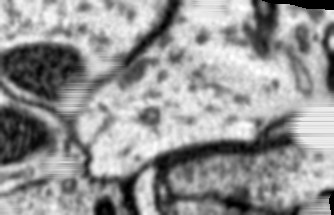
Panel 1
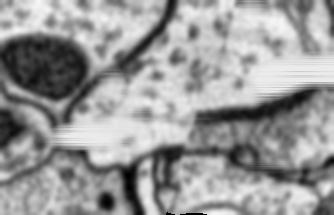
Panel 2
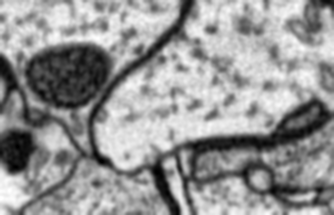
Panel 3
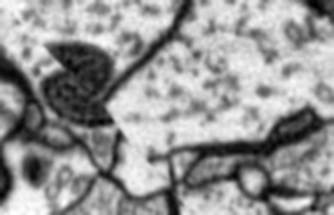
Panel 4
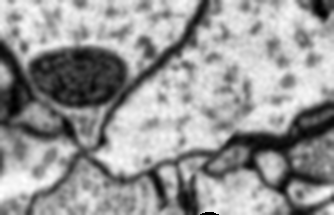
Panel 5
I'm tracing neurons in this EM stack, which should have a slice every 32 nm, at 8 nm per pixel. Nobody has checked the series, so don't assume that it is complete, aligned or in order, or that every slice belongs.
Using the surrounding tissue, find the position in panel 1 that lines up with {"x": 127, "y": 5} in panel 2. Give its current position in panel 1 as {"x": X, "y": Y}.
{"x": 124, "y": 8}

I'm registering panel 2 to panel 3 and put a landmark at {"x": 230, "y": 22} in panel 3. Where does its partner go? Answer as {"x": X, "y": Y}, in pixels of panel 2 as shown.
{"x": 212, "y": 26}

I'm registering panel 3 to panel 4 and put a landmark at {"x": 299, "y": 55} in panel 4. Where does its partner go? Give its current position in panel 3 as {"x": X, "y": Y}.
{"x": 304, "y": 48}

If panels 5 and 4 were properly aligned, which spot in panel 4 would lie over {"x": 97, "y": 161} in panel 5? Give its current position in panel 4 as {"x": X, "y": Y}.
{"x": 112, "y": 180}

